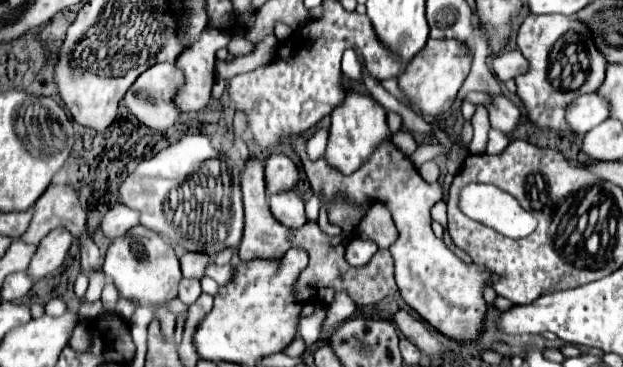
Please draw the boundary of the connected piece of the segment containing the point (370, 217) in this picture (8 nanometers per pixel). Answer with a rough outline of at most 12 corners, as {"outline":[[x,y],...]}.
{"outline":[[375,202],[357,234],[389,248],[397,228],[383,202]]}

